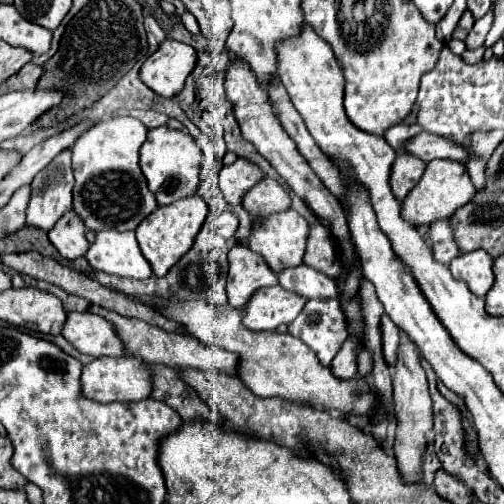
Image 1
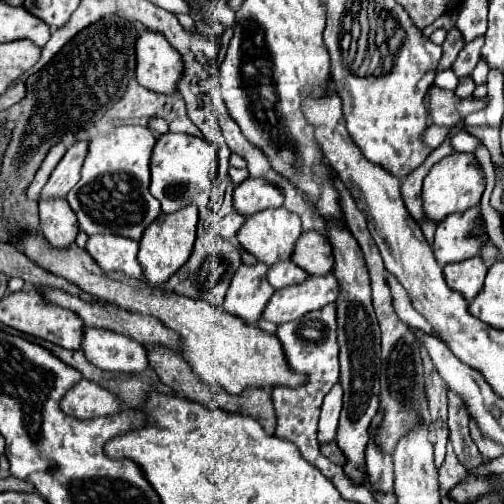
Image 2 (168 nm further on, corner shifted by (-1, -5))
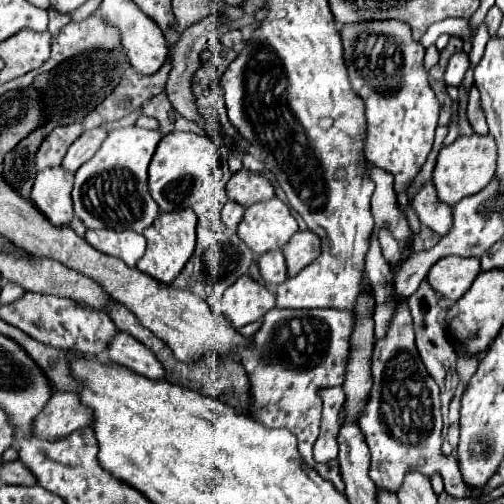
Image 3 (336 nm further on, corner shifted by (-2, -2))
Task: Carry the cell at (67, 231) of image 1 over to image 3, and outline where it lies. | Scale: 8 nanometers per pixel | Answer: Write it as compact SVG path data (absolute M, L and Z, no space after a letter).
M61 167L45 169L35 179L31 201L55 227L65 227L73 219L71 187L73 175L65 175Z

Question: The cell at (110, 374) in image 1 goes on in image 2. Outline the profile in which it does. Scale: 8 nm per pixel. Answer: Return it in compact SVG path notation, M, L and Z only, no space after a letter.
M80 380L72 390L60 400L60 410L72 418L88 420L96 416L112 416L120 412L120 398L104 390L96 382Z

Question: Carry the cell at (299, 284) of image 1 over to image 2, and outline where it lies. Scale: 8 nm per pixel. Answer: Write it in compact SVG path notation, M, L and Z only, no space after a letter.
M292 260L276 262L276 266L268 268L268 282L274 290L280 290L280 288L290 286L290 284L304 282L306 278L308 278L308 274L302 268L298 268Z

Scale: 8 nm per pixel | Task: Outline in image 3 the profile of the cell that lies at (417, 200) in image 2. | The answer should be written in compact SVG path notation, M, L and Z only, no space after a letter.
M427 181L417 191L417 195L411 199L409 205L417 213L419 221L423 225L431 227L435 233L445 235L445 231L449 231L449 227L451 227L451 207L447 207L445 203L441 203L437 199L437 191L435 191L431 181Z

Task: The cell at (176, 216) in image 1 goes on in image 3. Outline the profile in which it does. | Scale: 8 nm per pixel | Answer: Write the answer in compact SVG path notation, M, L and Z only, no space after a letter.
M193 209L159 213L159 217L153 221L153 225L149 225L143 231L143 235L147 239L147 251L139 259L137 269L151 275L159 283L171 283L181 273L181 269L185 267L189 257L193 255L193 249L195 249L195 225L197 225L197 215L193 213Z

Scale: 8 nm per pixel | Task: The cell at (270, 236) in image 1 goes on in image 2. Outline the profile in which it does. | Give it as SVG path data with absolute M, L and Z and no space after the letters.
M284 206L282 208L268 208L264 212L256 212L252 214L250 218L246 218L244 226L238 230L236 238L238 238L238 244L250 252L252 256L256 256L258 262L264 262L266 266L272 266L280 260L288 260L292 256L292 250L294 250L294 242L298 240L298 236L302 234L302 228L300 228L300 218L292 212L288 212Z

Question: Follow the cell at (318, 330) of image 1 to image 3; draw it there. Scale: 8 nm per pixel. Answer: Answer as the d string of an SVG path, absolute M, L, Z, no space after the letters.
M275 307L265 313L263 325L253 337L253 347L239 351L241 363L251 379L251 417L261 421L265 427L285 427L295 433L303 461L323 479L331 481L339 493L343 493L339 463L317 463L311 449L319 435L321 421L319 389L343 385L351 327L353 313L345 309L281 311Z

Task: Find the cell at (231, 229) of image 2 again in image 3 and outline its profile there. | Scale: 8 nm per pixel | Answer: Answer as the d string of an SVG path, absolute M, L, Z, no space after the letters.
M227 201L225 207L223 207L223 211L221 211L221 221L223 221L223 225L229 227L229 231L233 231L235 235L237 235L237 225L239 225L241 219L243 219L243 211L245 211L245 209L243 209L241 205L233 203L233 201Z

